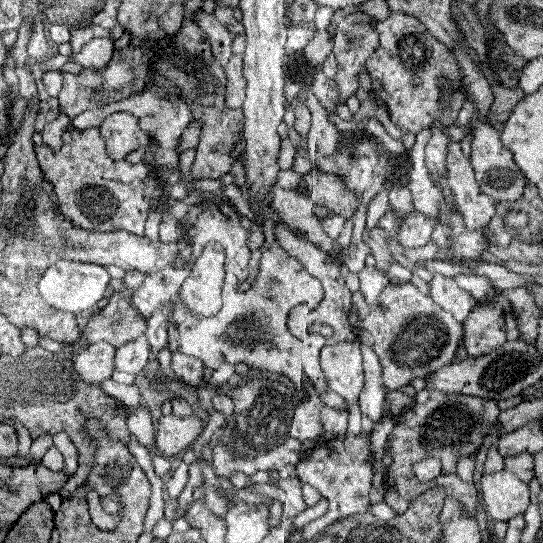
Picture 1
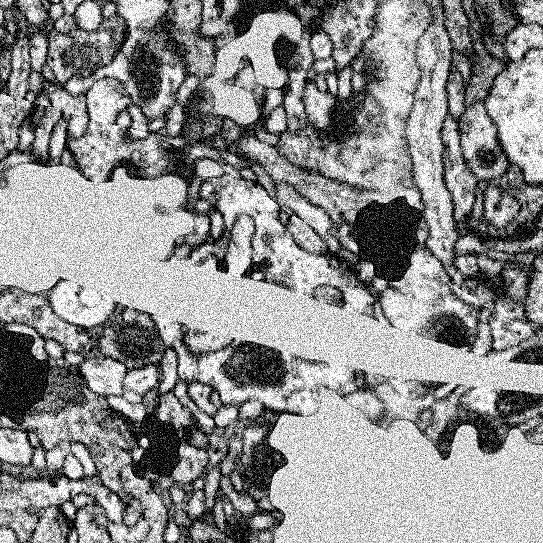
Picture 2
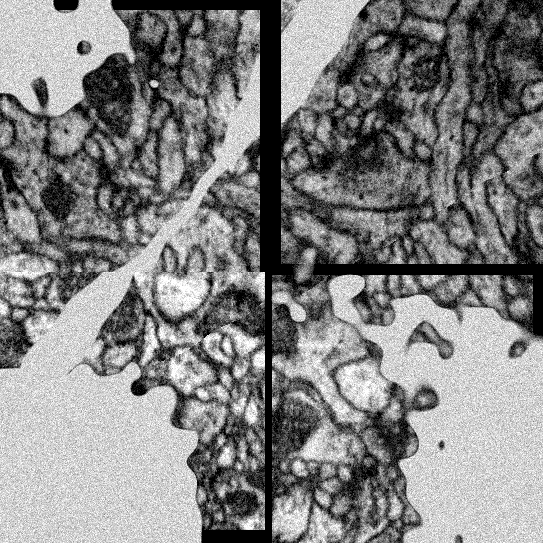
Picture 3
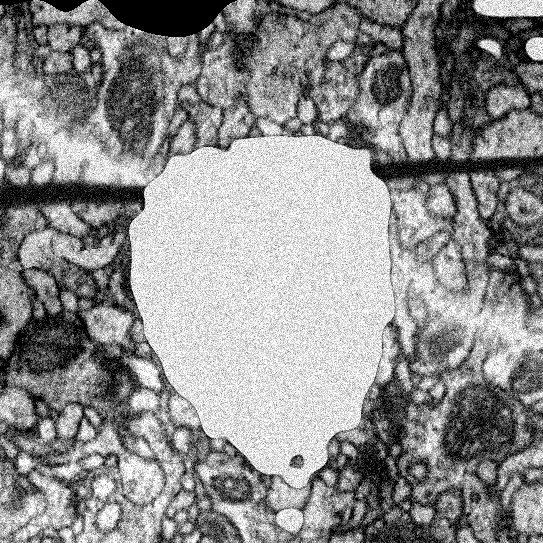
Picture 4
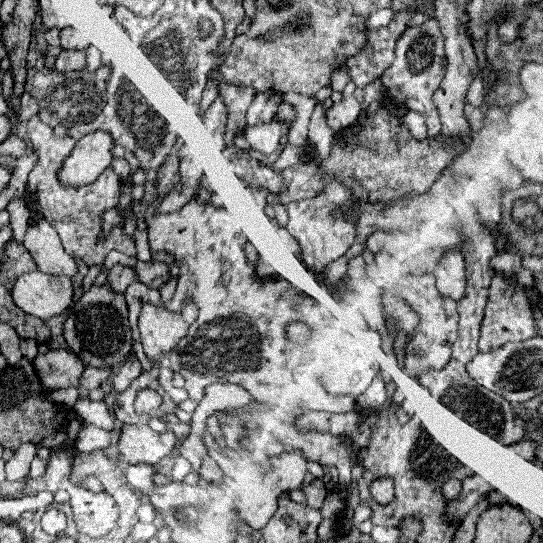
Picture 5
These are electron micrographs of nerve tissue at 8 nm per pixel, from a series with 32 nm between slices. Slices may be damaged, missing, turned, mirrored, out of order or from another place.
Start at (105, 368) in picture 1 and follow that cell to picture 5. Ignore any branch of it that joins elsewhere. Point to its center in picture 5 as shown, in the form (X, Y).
(59, 368)

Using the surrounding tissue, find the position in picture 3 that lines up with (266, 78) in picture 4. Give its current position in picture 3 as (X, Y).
(246, 60)

